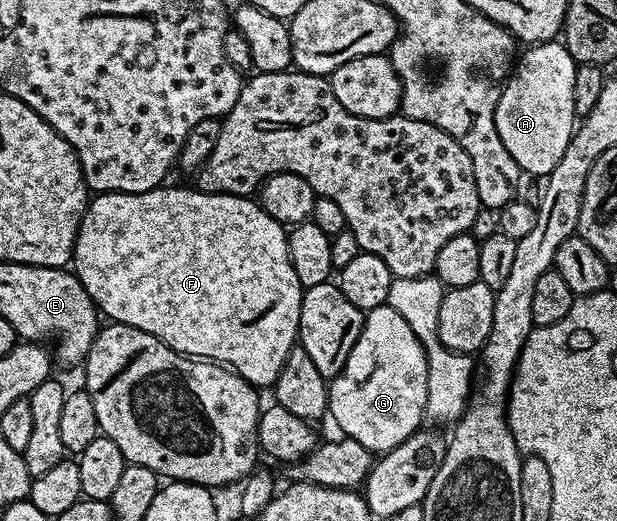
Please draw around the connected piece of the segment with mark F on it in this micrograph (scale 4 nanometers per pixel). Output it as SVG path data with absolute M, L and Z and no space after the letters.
M161 186L151 188L149 192L102 192L93 195L88 201L88 206L84 210L84 217L80 220L80 229L76 235L76 244L72 247L71 267L74 269L76 277L82 282L82 286L86 290L86 294L96 305L101 313L104 312L109 317L109 321L117 324L125 324L126 326L134 326L138 330L142 330L146 334L154 334L154 338L158 338L166 346L170 346L176 352L185 356L199 358L201 360L210 360L218 364L223 364L237 372L242 379L250 382L257 389L264 390L264 387L275 385L278 374L282 370L284 360L288 357L288 351L297 347L298 333L300 330L300 307L302 306L302 298L304 297L304 289L300 287L298 282L298 274L294 274L294 266L290 262L290 254L288 253L288 232L285 225L278 223L274 218L270 218L270 214L266 214L266 210L261 208L255 199L247 196L231 196L230 194L222 194L221 192L201 192L195 187L192 188L168 188L169 186Z

